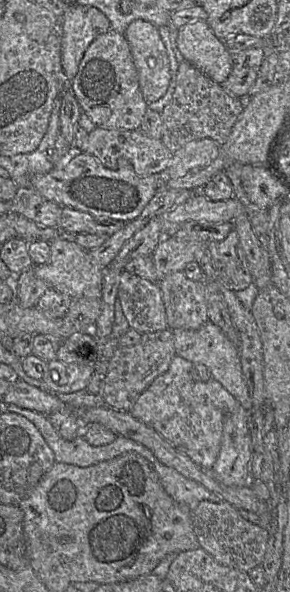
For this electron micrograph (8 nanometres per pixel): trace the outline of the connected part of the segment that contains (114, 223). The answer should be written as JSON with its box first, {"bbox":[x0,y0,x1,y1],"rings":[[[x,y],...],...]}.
{"bbox":[59,207,126,235],"rings":[[[63,207],[59,229],[65,234],[76,235],[79,233],[113,235],[124,227],[126,222],[101,218],[90,213]]]}

